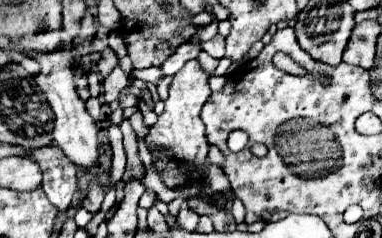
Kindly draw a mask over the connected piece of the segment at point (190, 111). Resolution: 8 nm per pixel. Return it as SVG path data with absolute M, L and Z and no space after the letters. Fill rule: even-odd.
M189 60L175 76L173 76L173 84L169 88L169 98L165 100L165 110L159 116L157 124L153 124L145 136L145 144L151 152L155 150L163 150L167 152L169 160L175 160L179 164L183 164L183 174L179 176L169 176L169 174L161 174L163 184L169 190L177 190L177 188L185 188L189 186L195 178L193 172L199 170L209 154L209 142L205 138L205 126L201 122L201 108L207 102L211 88L207 82L207 74L201 70L197 60Z

